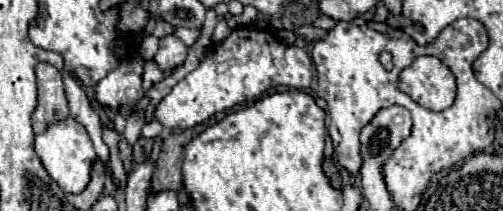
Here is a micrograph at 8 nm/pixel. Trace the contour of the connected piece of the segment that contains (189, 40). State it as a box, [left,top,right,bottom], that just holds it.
[175,28,201,48]

